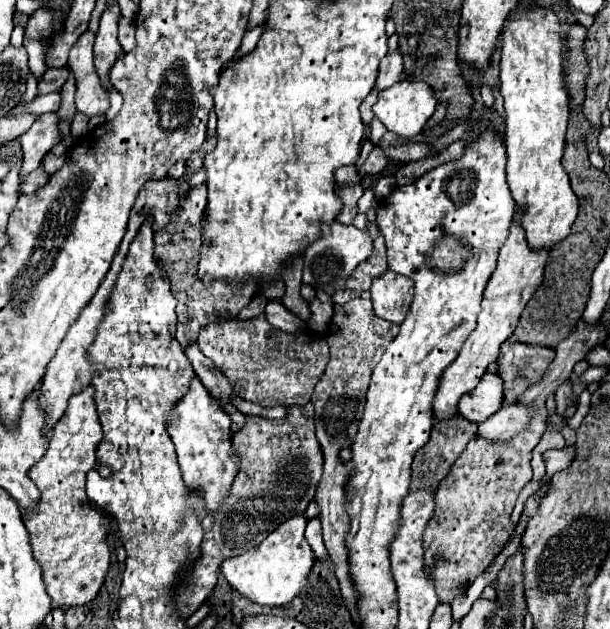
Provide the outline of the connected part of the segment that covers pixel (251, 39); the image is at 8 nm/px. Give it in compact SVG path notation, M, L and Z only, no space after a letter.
M262 23L262 25L258 25L258 27L254 27L254 29L248 29L246 31L246 35L244 35L244 39L242 39L242 45L240 45L240 49L236 51L236 59L242 59L244 55L248 55L254 47L256 47L256 43L258 43L258 39L262 37L262 33L266 31L266 25Z

